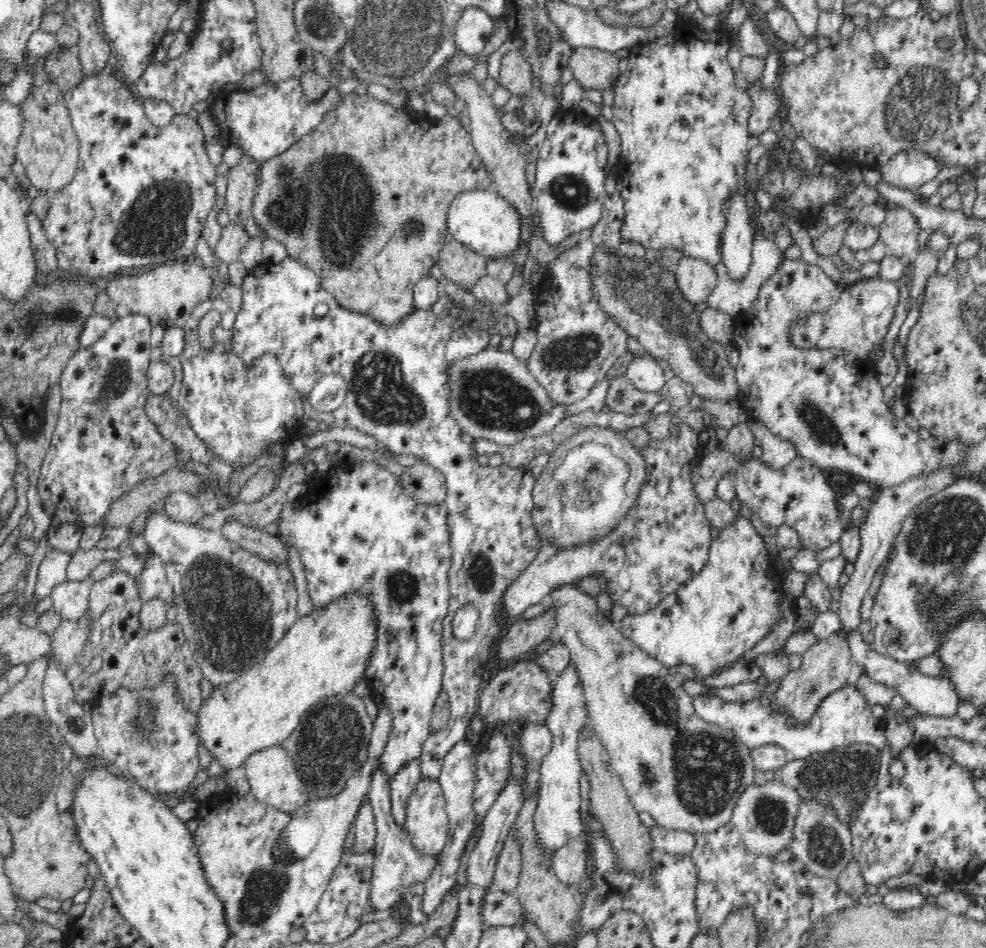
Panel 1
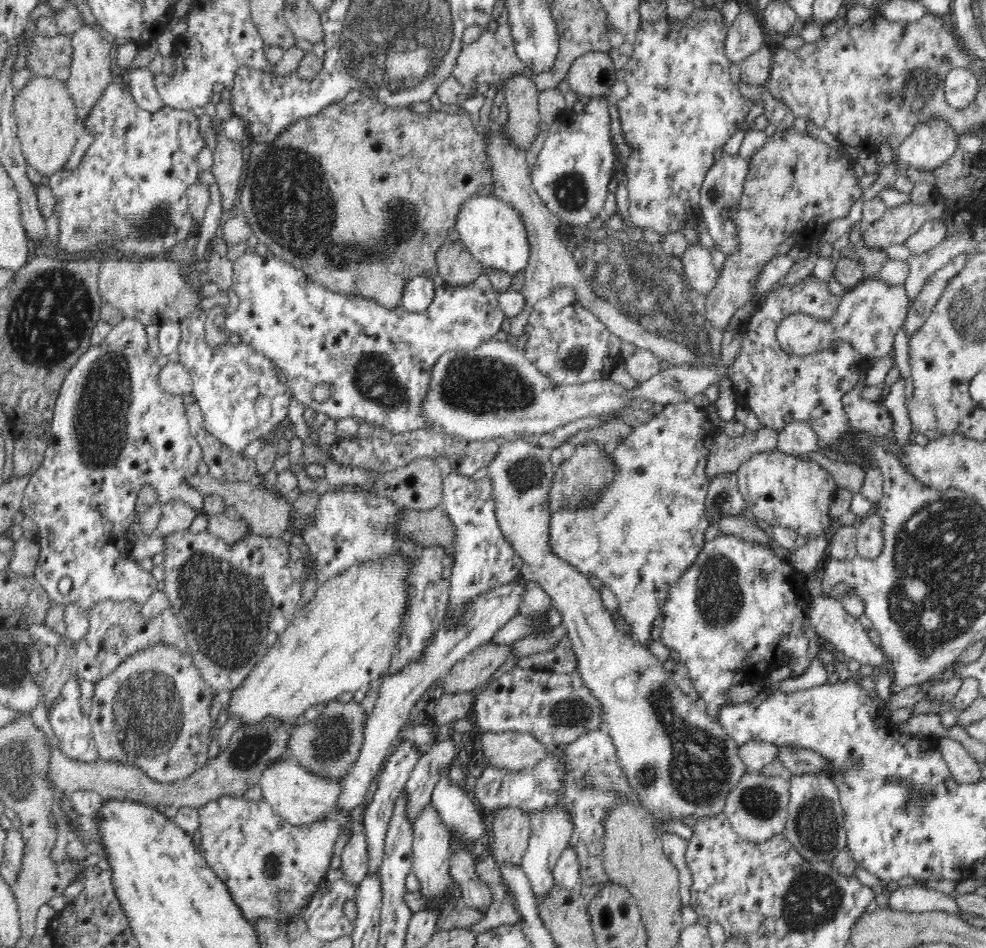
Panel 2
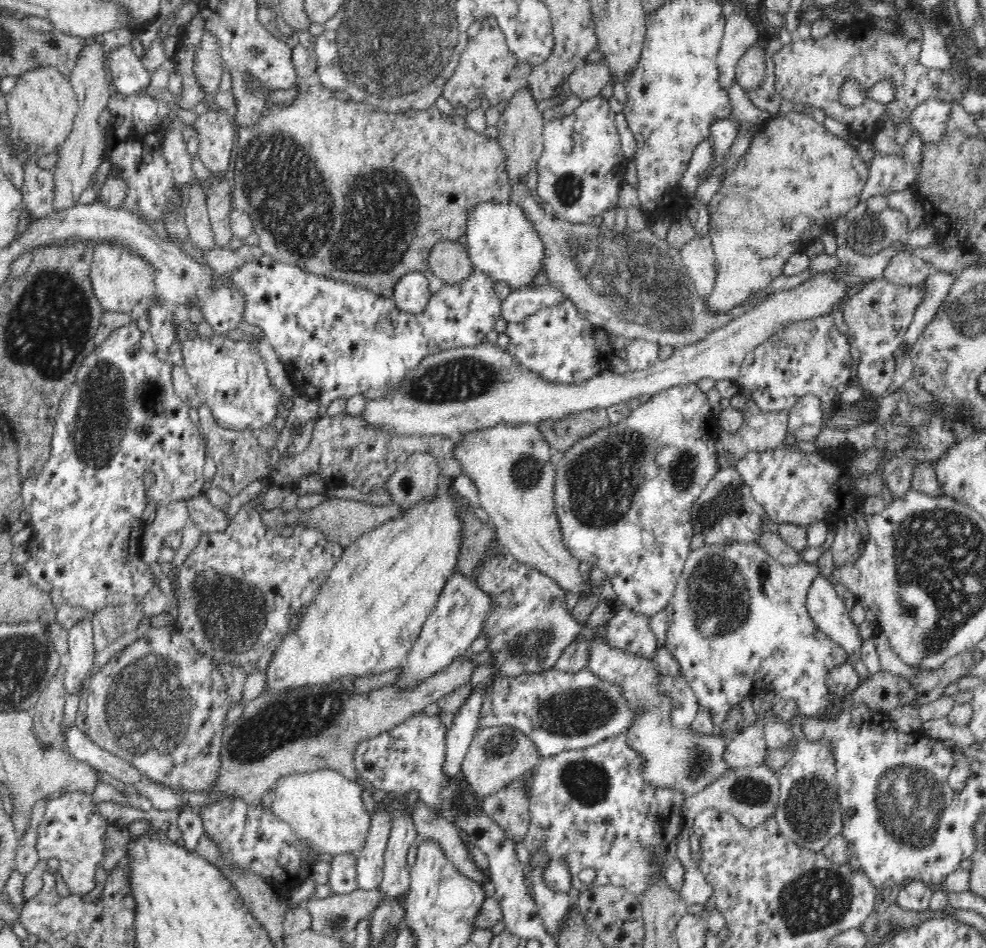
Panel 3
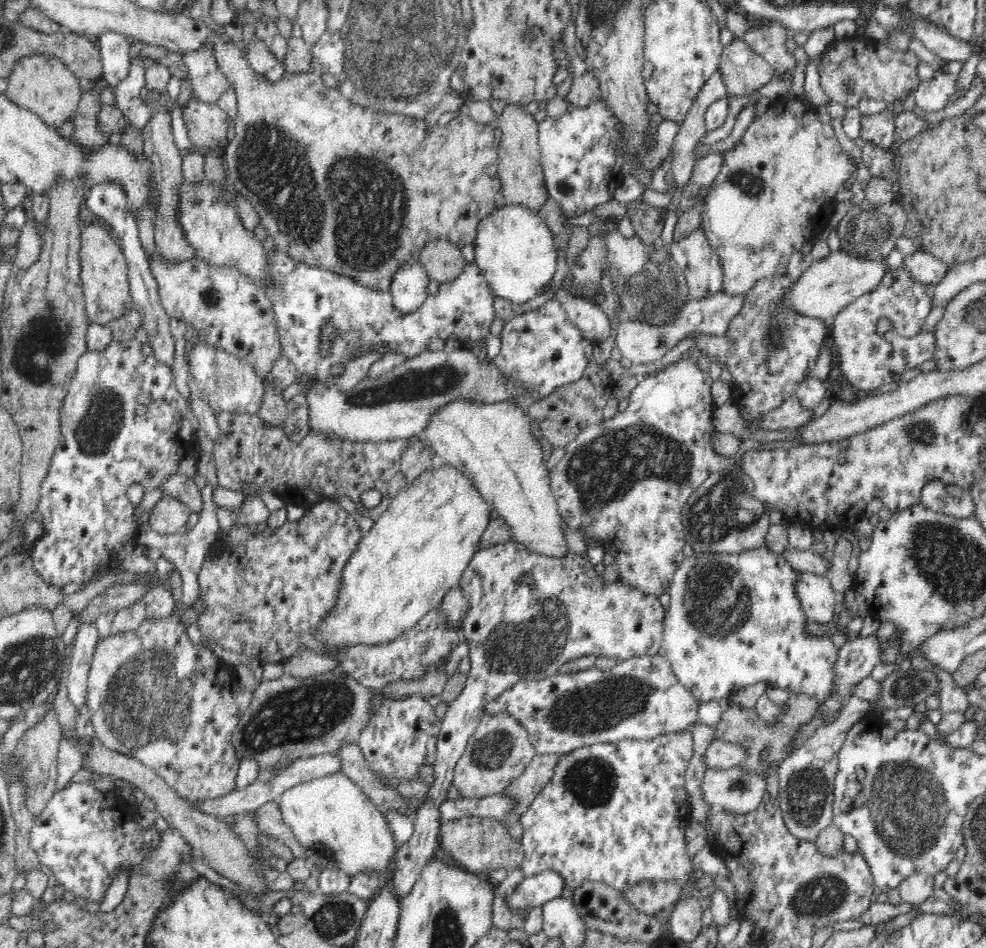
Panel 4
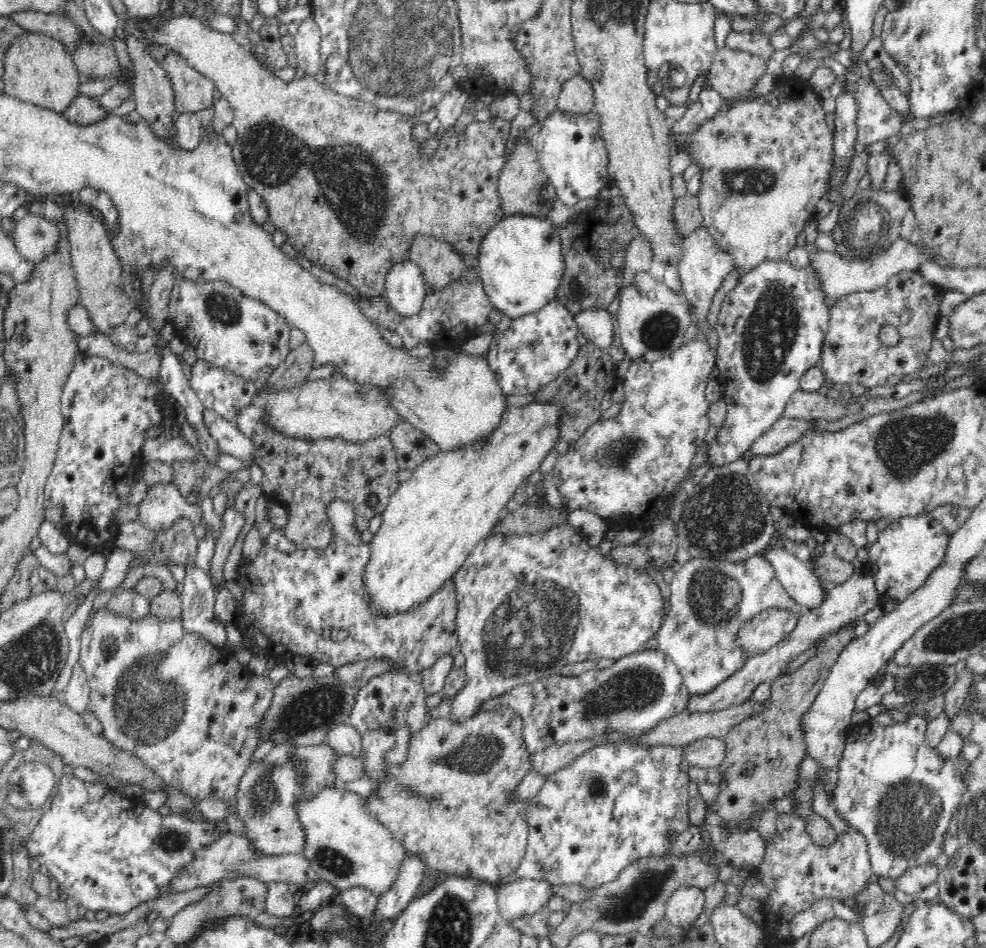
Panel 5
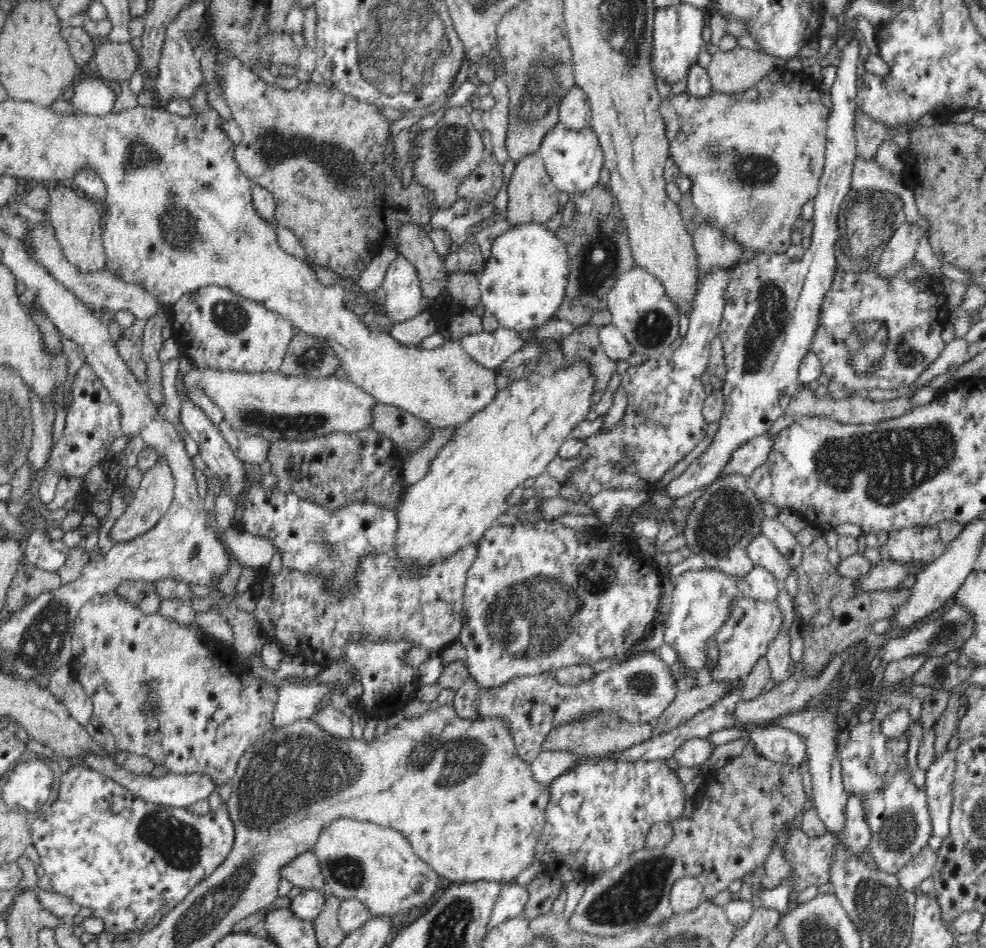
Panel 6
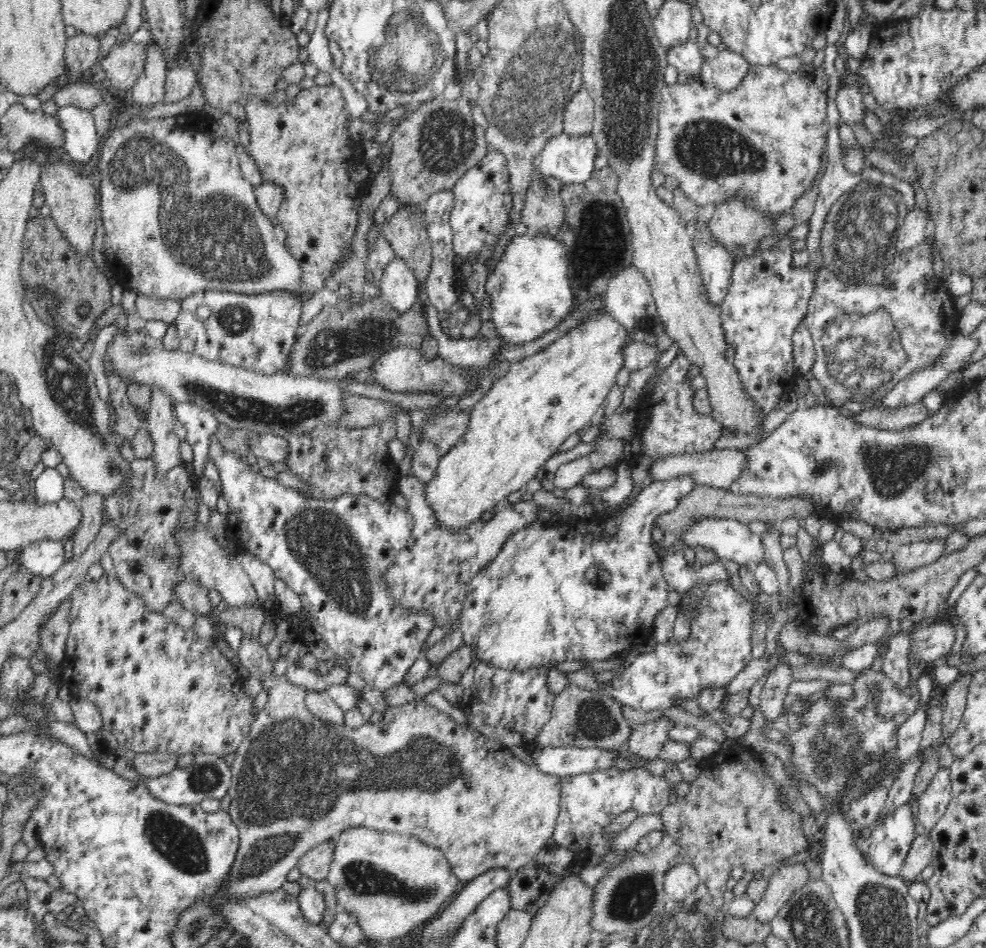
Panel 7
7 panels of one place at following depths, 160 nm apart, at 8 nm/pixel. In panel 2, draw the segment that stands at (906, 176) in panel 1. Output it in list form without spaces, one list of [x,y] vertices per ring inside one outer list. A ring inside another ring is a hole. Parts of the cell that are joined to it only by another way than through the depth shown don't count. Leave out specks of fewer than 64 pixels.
[[[930,118],[916,124],[914,132],[902,142],[895,152],[898,174],[904,174],[908,168],[916,170],[934,170],[942,166],[959,147],[955,129],[944,118]]]

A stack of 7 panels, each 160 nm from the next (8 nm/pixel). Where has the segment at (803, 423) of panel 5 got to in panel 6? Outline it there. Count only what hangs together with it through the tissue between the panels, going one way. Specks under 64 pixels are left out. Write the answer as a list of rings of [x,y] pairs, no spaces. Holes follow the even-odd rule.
[[[767,432],[751,438],[746,444],[742,444],[740,448],[732,452],[730,462],[718,474],[718,477],[731,474],[749,477],[756,468],[762,466],[768,460],[768,454],[770,454],[773,444],[774,435],[770,435]]]

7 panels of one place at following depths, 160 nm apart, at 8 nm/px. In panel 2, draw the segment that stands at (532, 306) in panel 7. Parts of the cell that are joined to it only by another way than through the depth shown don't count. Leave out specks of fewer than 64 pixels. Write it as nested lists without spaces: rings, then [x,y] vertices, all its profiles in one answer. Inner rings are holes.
[[[495,195],[467,198],[456,215],[455,228],[468,252],[488,270],[504,270],[511,276],[528,266],[530,245],[523,220],[511,204]]]

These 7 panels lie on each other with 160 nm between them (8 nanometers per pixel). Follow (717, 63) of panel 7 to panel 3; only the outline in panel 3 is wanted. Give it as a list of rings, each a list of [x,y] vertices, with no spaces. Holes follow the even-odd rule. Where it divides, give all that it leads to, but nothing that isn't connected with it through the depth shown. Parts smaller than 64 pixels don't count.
[[[754,44],[738,60],[735,81],[745,91],[756,88],[766,78],[766,68],[766,54],[759,45]]]

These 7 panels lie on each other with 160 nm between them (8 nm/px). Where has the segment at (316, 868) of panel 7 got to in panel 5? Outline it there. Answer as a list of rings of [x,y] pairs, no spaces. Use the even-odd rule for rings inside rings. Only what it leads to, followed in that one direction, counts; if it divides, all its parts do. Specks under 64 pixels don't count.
[[[228,833],[220,840],[195,850],[192,860],[170,882],[168,891],[179,893],[198,887],[209,887],[224,881],[224,878],[238,878],[238,876],[251,876],[266,884],[286,882],[294,888],[306,889],[310,886],[306,877],[308,868],[311,866],[303,851],[285,855],[266,855],[254,849],[254,843],[244,835]]]

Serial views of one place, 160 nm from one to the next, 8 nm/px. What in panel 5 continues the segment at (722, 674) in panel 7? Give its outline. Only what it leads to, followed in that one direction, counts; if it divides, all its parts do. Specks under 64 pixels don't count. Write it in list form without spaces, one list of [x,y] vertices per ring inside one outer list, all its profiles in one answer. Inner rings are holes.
[[[770,608],[746,620],[738,632],[738,645],[746,657],[760,654],[783,641],[797,625],[798,616],[784,608]],[[655,649],[619,658],[608,669],[594,668],[575,676],[554,674],[518,685],[494,697],[490,704],[506,705],[522,717],[524,743],[532,756],[553,744],[592,740],[606,732],[639,736],[682,713],[689,696],[674,661]]]

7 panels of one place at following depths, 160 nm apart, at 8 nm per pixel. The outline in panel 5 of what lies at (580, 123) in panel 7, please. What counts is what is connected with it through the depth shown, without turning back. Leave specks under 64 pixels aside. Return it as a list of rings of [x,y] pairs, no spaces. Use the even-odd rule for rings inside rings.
[[[579,74],[574,75],[562,85],[557,110],[585,115],[593,111],[594,91],[590,81]]]

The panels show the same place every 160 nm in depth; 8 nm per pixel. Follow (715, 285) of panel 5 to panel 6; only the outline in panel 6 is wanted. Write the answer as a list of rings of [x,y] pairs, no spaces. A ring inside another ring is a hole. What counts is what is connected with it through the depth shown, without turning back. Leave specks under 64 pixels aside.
[[[704,220],[693,230],[692,238],[698,255],[700,284],[709,272],[734,268],[744,251],[741,244],[726,236],[716,225]]]

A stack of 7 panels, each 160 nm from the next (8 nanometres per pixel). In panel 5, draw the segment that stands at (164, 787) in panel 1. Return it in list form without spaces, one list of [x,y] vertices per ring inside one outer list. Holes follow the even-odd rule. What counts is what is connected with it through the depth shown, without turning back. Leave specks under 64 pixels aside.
[[[104,609],[95,615],[90,612],[86,622],[87,627],[81,633],[79,663],[86,671],[86,678],[91,690],[88,710],[92,711],[102,723],[102,735],[118,749],[128,751],[134,758],[140,758],[156,775],[163,779],[166,785],[175,787],[182,794],[190,797],[194,802],[208,798],[232,802],[239,792],[239,783],[250,766],[250,758],[263,742],[260,737],[259,722],[272,702],[275,683],[268,676],[252,680],[252,672],[248,667],[238,662],[230,649],[214,646],[196,633],[188,633],[181,621],[181,617],[160,618],[152,614],[137,620],[130,616],[119,616],[111,610]]]

